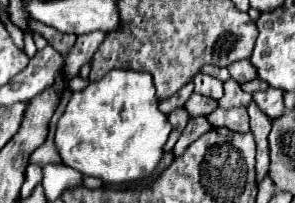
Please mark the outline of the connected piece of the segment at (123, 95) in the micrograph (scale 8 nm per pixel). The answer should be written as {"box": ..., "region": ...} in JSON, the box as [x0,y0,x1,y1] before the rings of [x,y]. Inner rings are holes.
{"box":[56,70,170,186],"region":[[[110,70],[102,80],[90,82],[82,92],[74,92],[56,128],[56,146],[64,164],[86,176],[100,178],[104,184],[126,186],[152,178],[164,156],[164,144],[170,134],[170,122],[158,108],[158,98],[150,74],[134,70]]]}

